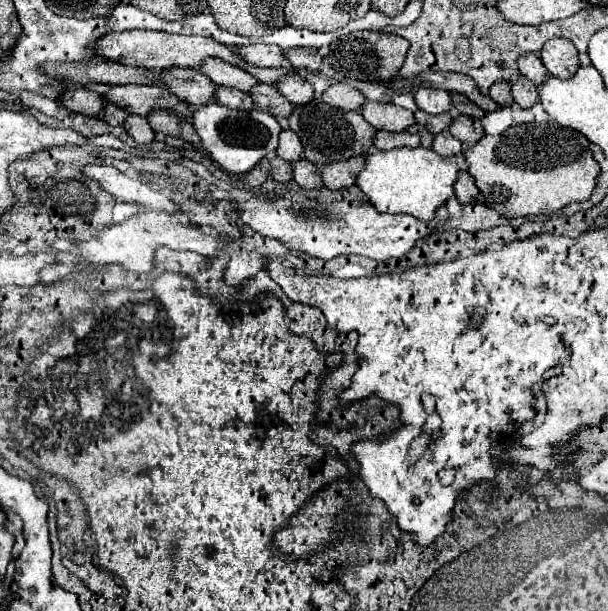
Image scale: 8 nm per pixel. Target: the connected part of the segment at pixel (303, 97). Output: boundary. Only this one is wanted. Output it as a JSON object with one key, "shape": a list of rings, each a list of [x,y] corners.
{"shape":[[[299,74],[285,76],[279,84],[277,90],[291,102],[291,104],[309,104],[313,100],[313,86]]]}

